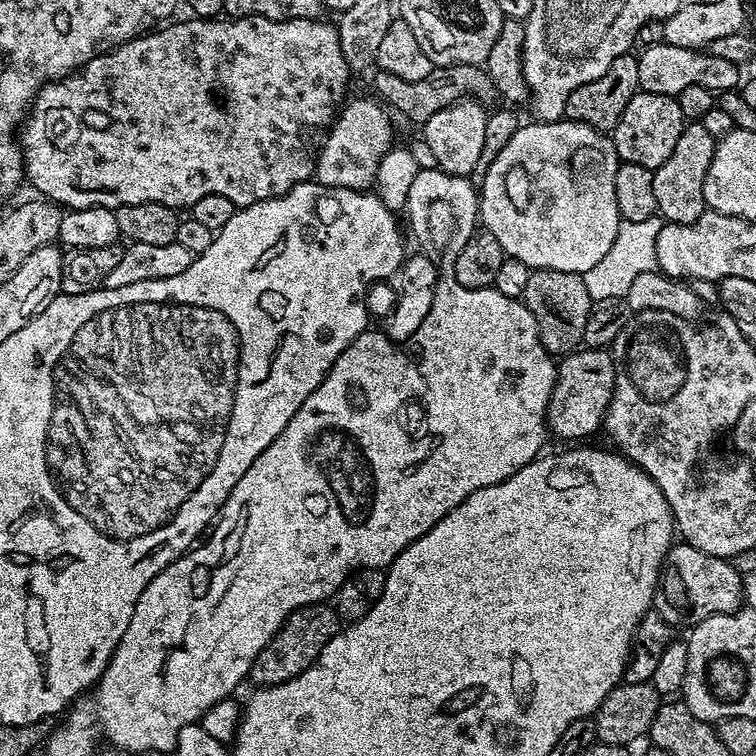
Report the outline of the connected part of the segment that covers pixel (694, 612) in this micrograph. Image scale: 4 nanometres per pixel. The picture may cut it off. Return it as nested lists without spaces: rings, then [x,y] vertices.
[[[685,542],[675,543],[668,549],[661,569],[658,591],[653,596],[653,609],[670,626],[699,623],[710,615],[737,612],[742,602],[741,575],[725,558],[708,555]]]

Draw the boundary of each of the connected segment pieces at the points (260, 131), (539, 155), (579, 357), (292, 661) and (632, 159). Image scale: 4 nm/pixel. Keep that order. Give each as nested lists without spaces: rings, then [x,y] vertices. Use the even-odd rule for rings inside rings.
[[[237,16],[211,20],[187,19],[180,20],[177,24],[165,23],[161,32],[152,30],[134,40],[117,44],[111,50],[93,56],[90,62],[86,62],[63,80],[53,80],[41,88],[30,105],[18,143],[24,157],[24,176],[40,191],[37,193],[43,199],[69,209],[115,210],[127,204],[158,202],[162,206],[188,210],[194,202],[198,202],[198,198],[206,198],[206,194],[222,194],[222,198],[230,198],[230,202],[241,209],[284,196],[294,186],[309,183],[315,177],[317,152],[345,99],[344,91],[348,88],[350,75],[348,62],[339,44],[337,25],[332,22],[327,24],[327,19],[324,18],[271,20],[261,16]]]
[[[561,118],[553,121],[537,121],[532,120],[531,123],[523,123],[512,135],[511,140],[506,144],[506,147],[501,150],[486,176],[483,178],[480,185],[478,195],[480,197],[480,214],[479,221],[485,231],[494,235],[498,239],[498,244],[502,246],[505,255],[509,259],[525,262],[530,269],[556,269],[563,272],[578,273],[583,275],[597,264],[608,250],[612,248],[616,232],[618,232],[620,224],[620,211],[617,208],[617,198],[613,192],[613,167],[608,167],[608,164],[602,156],[592,156],[599,152],[602,142],[601,133],[597,129],[589,127],[586,123],[578,123],[576,120]]]
[[[604,348],[577,350],[565,355],[558,364],[556,385],[548,404],[547,427],[568,442],[584,442],[587,436],[601,431],[604,415],[608,412],[612,391],[616,388],[616,364],[611,351]]]
[[[327,603],[308,604],[284,619],[283,626],[273,634],[270,642],[254,658],[250,680],[256,686],[281,684],[306,670],[320,656],[322,646],[340,633],[342,621],[335,607]]]
[[[637,90],[610,129],[612,148],[621,156],[619,159],[623,163],[654,170],[662,166],[662,162],[666,162],[666,158],[670,158],[674,152],[674,145],[678,142],[685,123],[676,97],[654,94],[651,90]]]

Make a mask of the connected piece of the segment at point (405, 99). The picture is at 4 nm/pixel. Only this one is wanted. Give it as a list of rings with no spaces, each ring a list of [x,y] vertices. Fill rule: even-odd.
[[[445,64],[433,67],[426,78],[418,78],[418,82],[406,82],[406,78],[398,78],[398,74],[377,71],[375,95],[393,113],[401,112],[408,120],[423,122],[429,120],[438,110],[442,110],[451,104],[457,104],[460,100],[475,98],[481,102],[497,99],[495,82],[490,74],[478,64]]]

